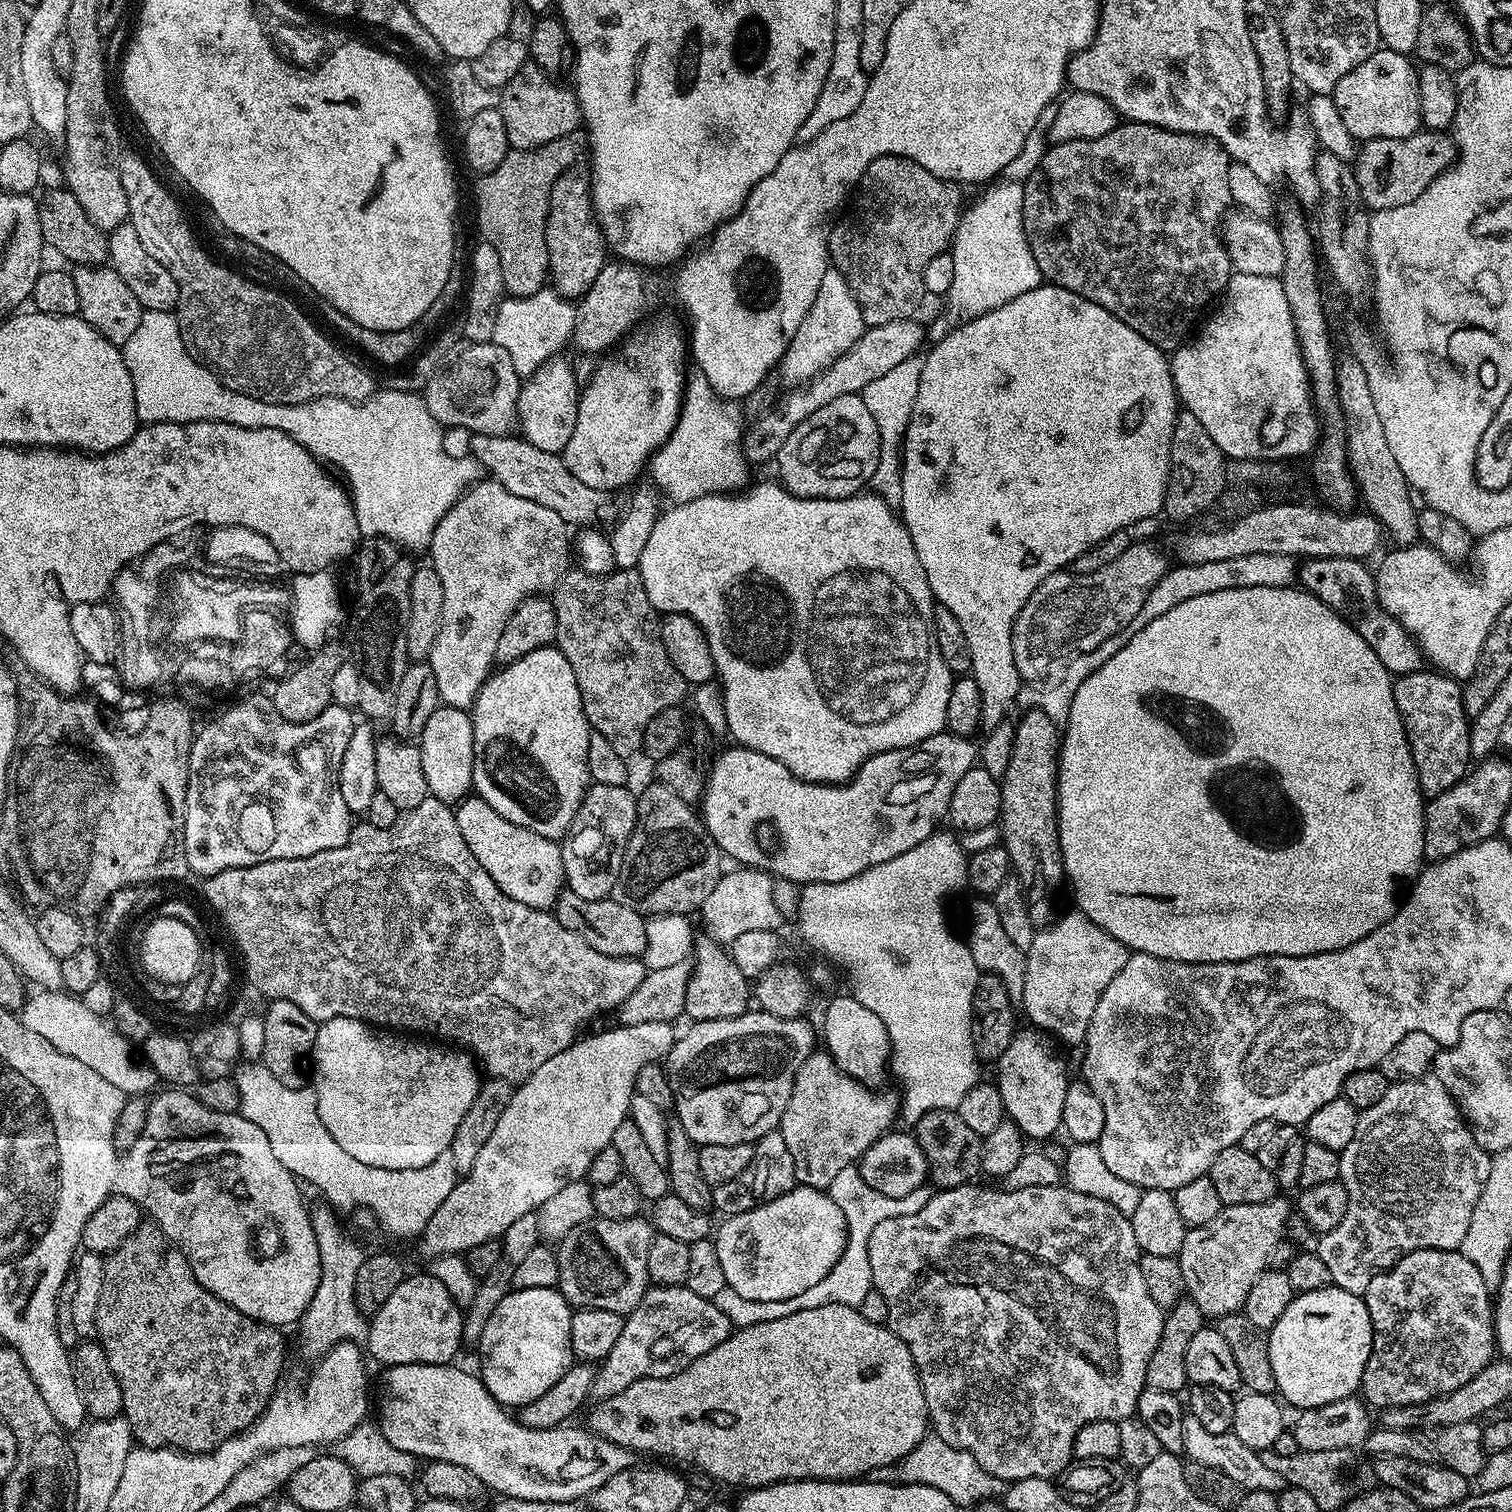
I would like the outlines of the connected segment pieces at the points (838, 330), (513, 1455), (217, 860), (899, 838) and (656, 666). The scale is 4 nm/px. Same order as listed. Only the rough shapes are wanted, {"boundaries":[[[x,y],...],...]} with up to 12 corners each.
{"boundaries":[[[828,267],[778,365],[788,386],[842,358],[866,327],[846,278]],[[393,1364],[380,1433],[497,1497],[577,1502],[638,1456],[534,1430],[475,1371]],[[248,696],[195,733],[194,877],[341,848],[357,721]],[[945,730],[810,784],[731,746],[721,853],[797,886],[914,850],[977,763]],[[569,570],[555,647],[618,754],[690,692],[639,571]]]}

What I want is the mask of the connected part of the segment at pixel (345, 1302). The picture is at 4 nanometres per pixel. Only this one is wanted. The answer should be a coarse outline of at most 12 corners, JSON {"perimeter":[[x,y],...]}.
{"perimeter":[[327,1203],[312,1204],[318,1290],[298,1322],[308,1352],[364,1342],[354,1302],[366,1255]]}

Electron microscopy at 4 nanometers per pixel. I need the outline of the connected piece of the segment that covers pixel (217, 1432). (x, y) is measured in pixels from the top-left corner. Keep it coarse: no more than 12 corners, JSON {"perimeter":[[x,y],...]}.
{"perimeter":[[151,1222],[96,1336],[135,1443],[212,1452],[281,1387],[283,1331]]}

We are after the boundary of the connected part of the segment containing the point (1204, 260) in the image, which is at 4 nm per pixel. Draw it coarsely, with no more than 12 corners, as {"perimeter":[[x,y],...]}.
{"perimeter":[[1131,122],[1024,187],[1041,277],[1179,348],[1234,271],[1214,138]]}

